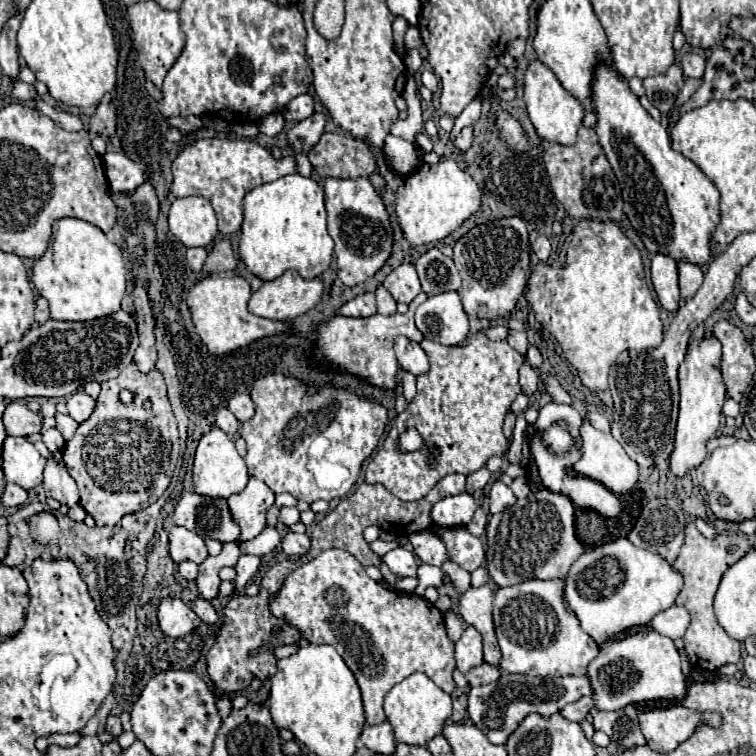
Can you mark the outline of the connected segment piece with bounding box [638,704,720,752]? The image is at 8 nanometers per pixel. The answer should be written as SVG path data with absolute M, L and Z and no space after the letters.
M674 704L670 708L640 712L638 718L648 748L652 748L654 752L674 750L696 730L696 724L702 724L704 720L712 726L720 724L720 716L716 714L700 716L698 712L688 712L680 704Z

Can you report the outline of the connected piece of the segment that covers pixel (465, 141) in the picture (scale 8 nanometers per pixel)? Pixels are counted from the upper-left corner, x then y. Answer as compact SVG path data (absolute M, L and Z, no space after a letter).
M464 128L456 138L454 138L454 146L460 150L460 152L466 152L472 144L472 128Z

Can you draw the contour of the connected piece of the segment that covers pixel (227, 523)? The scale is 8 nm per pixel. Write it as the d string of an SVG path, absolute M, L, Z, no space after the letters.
M186 492L176 504L172 520L174 524L188 528L202 538L236 542L236 536L240 536L240 528L232 524L228 504L222 498L208 498L196 492Z

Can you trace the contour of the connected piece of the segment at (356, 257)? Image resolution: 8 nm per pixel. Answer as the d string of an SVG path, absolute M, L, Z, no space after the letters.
M324 178L324 202L328 212L328 232L334 240L338 278L346 286L356 286L372 278L392 252L392 228L382 204L368 178L342 180Z

